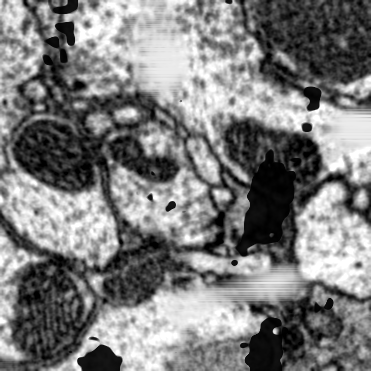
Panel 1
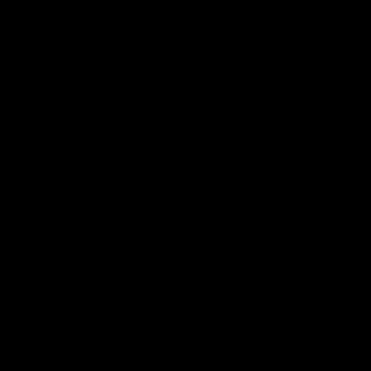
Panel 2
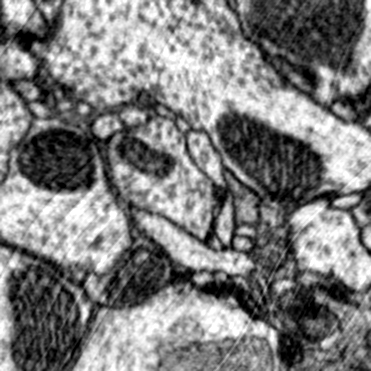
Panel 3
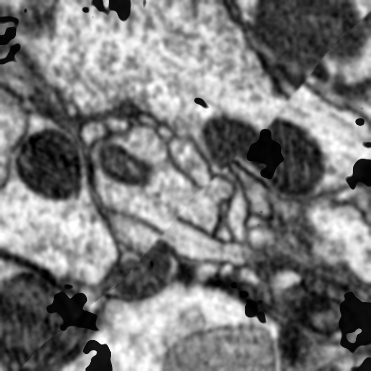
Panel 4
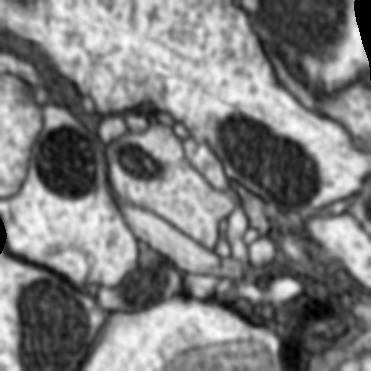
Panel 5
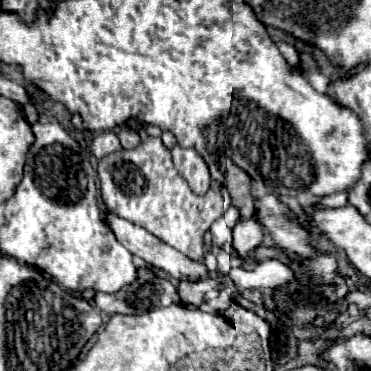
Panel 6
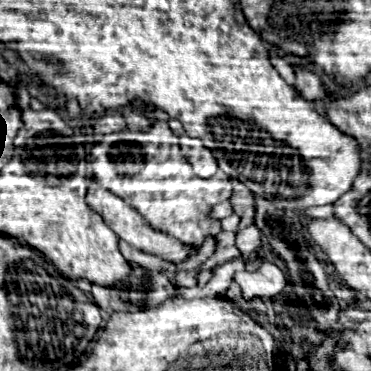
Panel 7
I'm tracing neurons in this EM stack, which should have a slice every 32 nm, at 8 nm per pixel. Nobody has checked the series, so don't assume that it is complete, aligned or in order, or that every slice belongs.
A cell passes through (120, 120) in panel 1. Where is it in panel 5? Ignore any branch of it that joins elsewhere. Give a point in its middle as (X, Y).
(137, 125)

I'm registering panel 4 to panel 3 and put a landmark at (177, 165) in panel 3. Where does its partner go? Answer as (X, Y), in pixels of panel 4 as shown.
(159, 173)

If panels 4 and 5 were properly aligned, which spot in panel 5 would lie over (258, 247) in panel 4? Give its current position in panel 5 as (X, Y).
(256, 261)

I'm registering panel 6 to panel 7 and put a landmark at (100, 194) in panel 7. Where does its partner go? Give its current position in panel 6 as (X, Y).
(110, 216)

